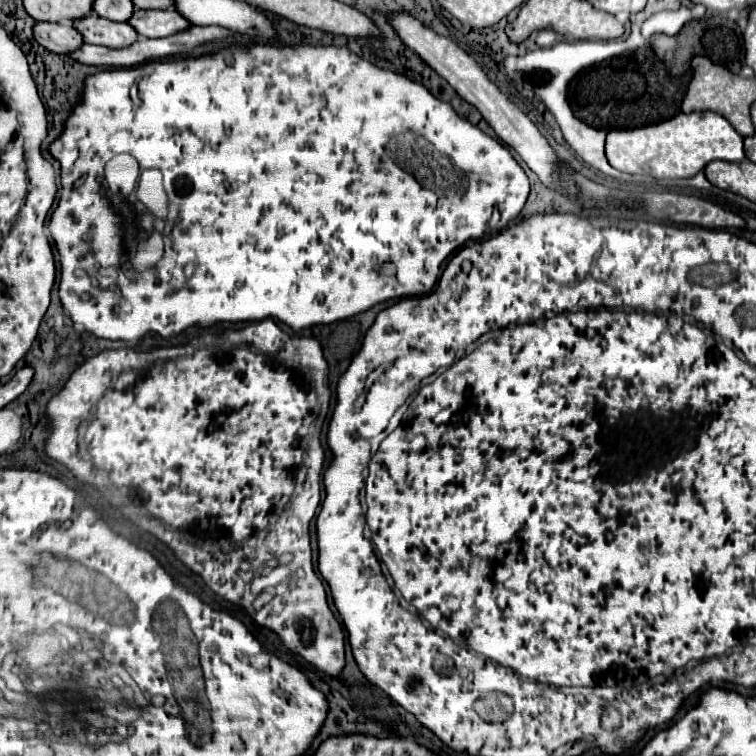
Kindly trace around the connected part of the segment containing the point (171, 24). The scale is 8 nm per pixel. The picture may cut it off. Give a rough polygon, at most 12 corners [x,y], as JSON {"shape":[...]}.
{"shape":[[137,9],[129,25],[141,37],[169,37],[191,27],[175,9]]}

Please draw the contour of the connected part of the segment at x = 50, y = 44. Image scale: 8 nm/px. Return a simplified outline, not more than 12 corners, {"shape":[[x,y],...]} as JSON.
{"shape":[[67,21],[37,23],[35,39],[53,53],[73,53],[85,41]]}

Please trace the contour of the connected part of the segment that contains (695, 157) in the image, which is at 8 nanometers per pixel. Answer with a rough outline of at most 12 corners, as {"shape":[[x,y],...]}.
{"shape":[[713,111],[611,129],[605,155],[633,175],[693,177],[745,159]]}

